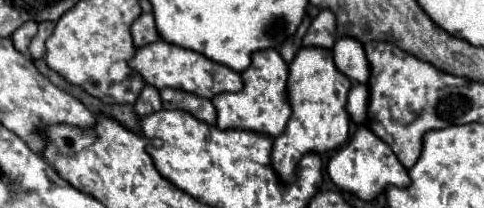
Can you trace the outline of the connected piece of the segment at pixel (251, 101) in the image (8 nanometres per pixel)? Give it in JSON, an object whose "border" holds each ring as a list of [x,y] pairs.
{"border":[[[263,49],[253,53],[251,65],[241,73],[241,77],[243,89],[239,93],[221,93],[211,99],[217,109],[217,127],[279,137],[291,117],[287,105],[287,63],[281,59],[277,49]]]}

